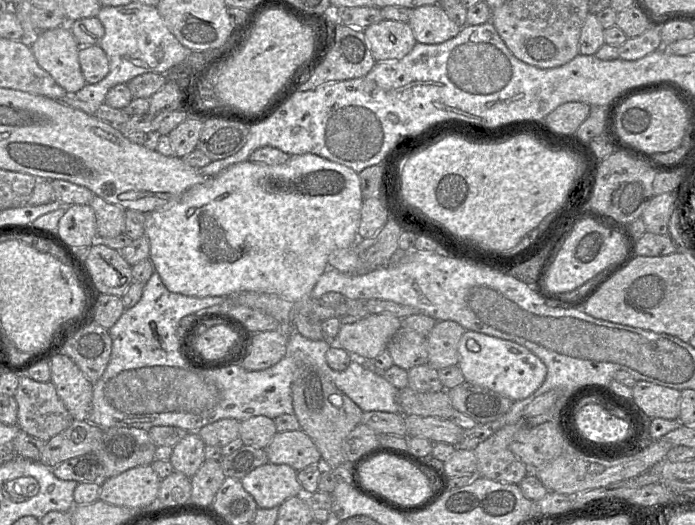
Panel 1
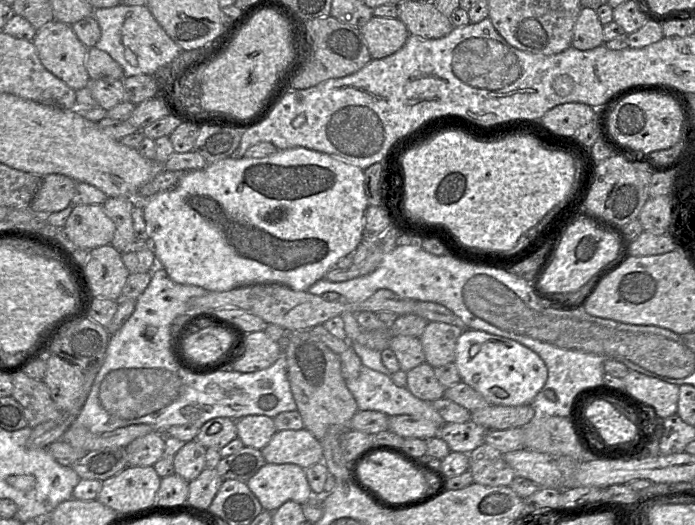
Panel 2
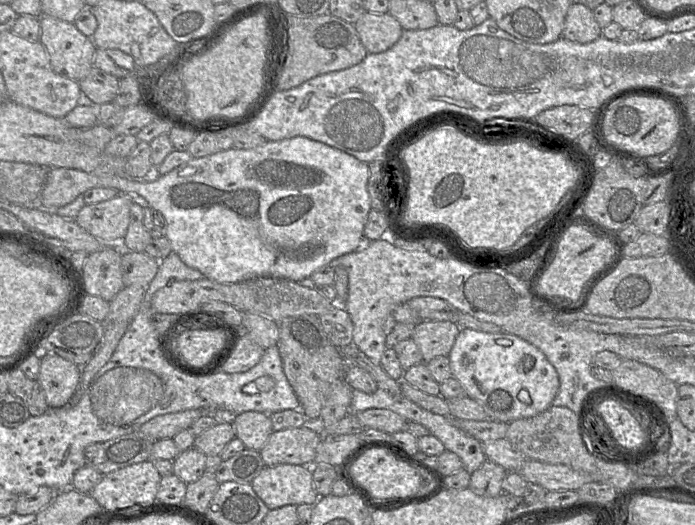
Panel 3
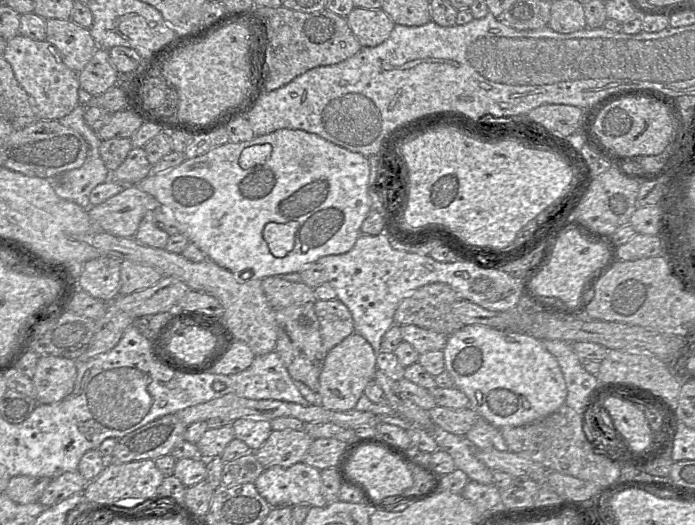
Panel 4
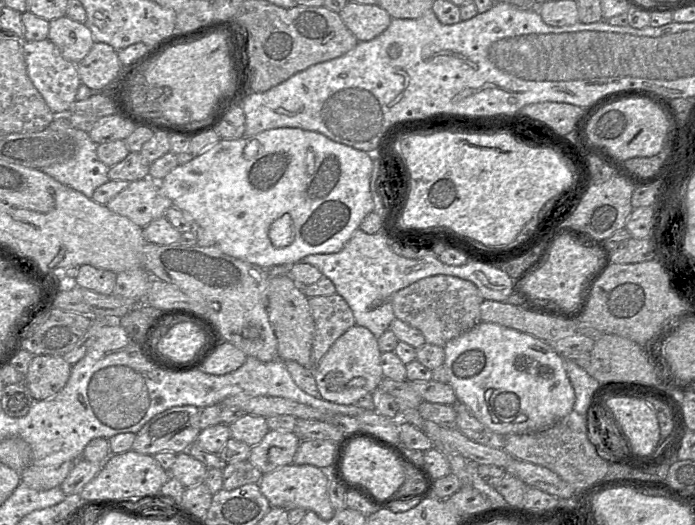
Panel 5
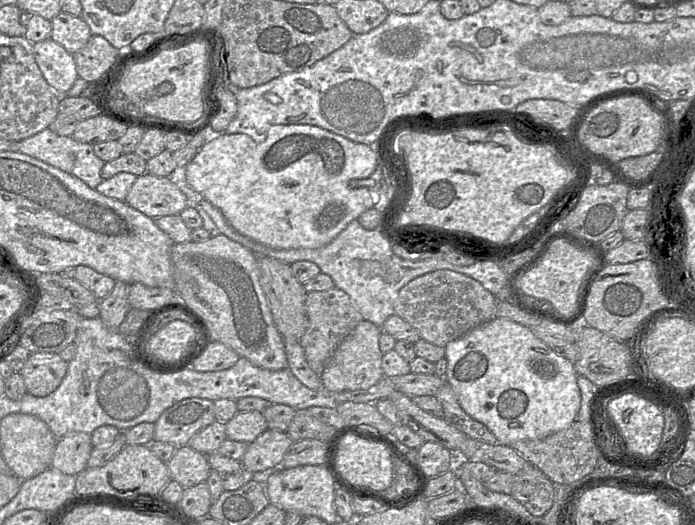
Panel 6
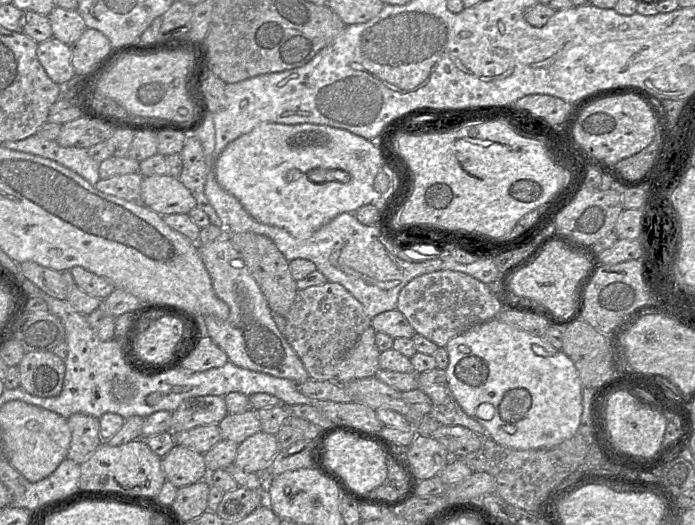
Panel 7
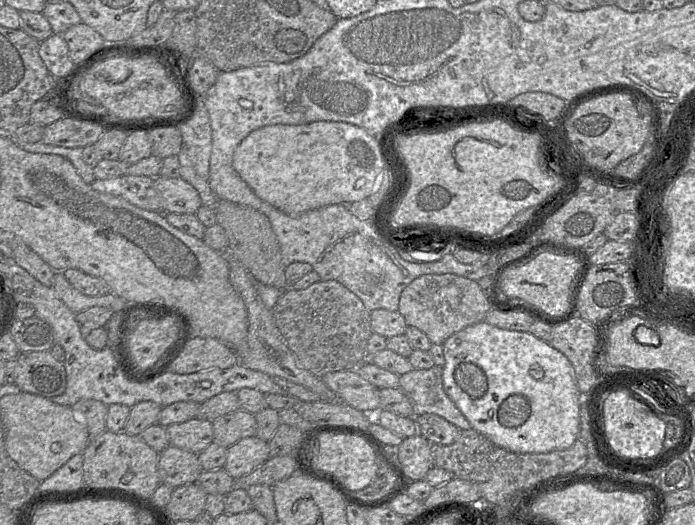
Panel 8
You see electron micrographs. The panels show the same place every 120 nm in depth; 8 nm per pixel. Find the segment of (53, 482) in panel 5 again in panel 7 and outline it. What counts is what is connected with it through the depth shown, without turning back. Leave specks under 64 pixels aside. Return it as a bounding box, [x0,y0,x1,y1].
[67,413,101,464]

